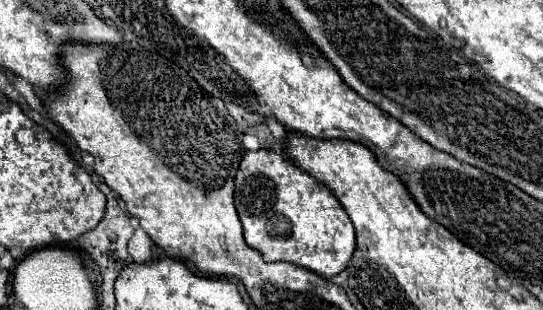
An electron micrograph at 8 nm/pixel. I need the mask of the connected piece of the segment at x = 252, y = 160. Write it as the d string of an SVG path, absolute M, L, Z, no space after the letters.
M273 150L247 152L239 164L235 176L235 208L239 212L245 242L261 252L265 262L291 262L303 266L323 278L333 278L349 264L355 252L355 230L337 198L327 190L325 184L299 170L291 158Z

